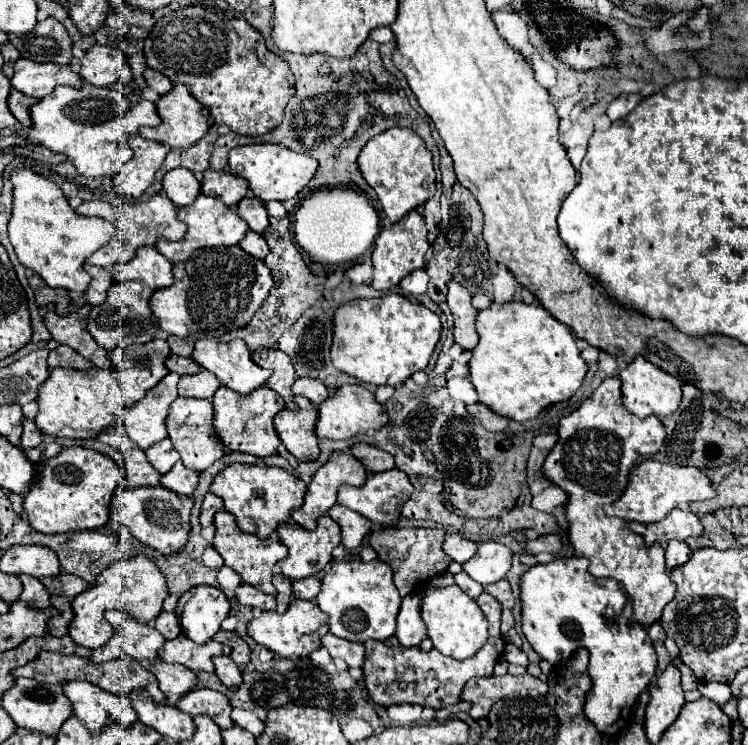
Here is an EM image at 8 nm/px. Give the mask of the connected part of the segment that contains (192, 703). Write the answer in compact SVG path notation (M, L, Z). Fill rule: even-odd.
M196 688L192 692L188 692L186 696L182 696L176 702L176 708L196 716L196 714L206 714L210 716L220 728L232 728L234 722L230 718L230 702L226 698L226 694L216 692L216 690L204 690L204 688Z

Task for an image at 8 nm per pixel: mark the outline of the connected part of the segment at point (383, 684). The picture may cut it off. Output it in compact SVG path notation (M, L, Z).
M482 592L476 598L478 606L482 608L488 624L490 624L490 638L488 642L468 660L452 660L448 656L442 656L438 650L430 652L420 652L418 648L404 650L402 646L386 646L384 642L364 642L366 648L366 660L364 660L364 682L368 688L370 698L380 704L380 706L392 706L392 704L420 704L420 706L430 706L434 710L452 706L460 702L462 688L470 678L476 676L492 676L494 664L504 652L504 638L500 632L500 612L502 604L492 598L490 594Z

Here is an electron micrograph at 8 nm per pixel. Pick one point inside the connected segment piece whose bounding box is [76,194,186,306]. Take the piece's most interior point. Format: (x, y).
(139, 224)

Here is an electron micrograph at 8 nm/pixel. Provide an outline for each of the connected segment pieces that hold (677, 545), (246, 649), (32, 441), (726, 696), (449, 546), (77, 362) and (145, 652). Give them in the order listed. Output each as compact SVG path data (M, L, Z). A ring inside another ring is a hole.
M670 542L666 544L666 568L672 570L684 562L688 562L692 556L692 550L686 542Z
M230 636L228 644L232 648L230 658L238 664L238 666L246 666L250 662L250 646L240 638L240 636Z
M24 420L22 422L22 446L24 448L32 448L32 446L40 446L42 444L42 434L38 430L38 426L32 420Z
M700 682L698 690L702 692L702 696L710 698L712 702L716 702L720 708L724 708L724 704L728 704L730 698L732 698L730 686L722 684L722 682Z
M446 534L446 540L444 540L444 552L454 560L454 562L468 562L468 558L472 558L478 550L478 544L464 538L462 534Z
M58 346L54 350L50 350L48 356L48 366L50 368L74 368L74 370L88 370L92 368L92 362L88 362L84 356L80 356L78 352L74 352L68 346Z
M106 610L106 620L114 626L114 636L102 648L94 650L92 660L100 664L118 658L118 652L124 652L148 670L148 662L158 658L158 648L162 648L166 638L152 624L146 626L126 612Z

